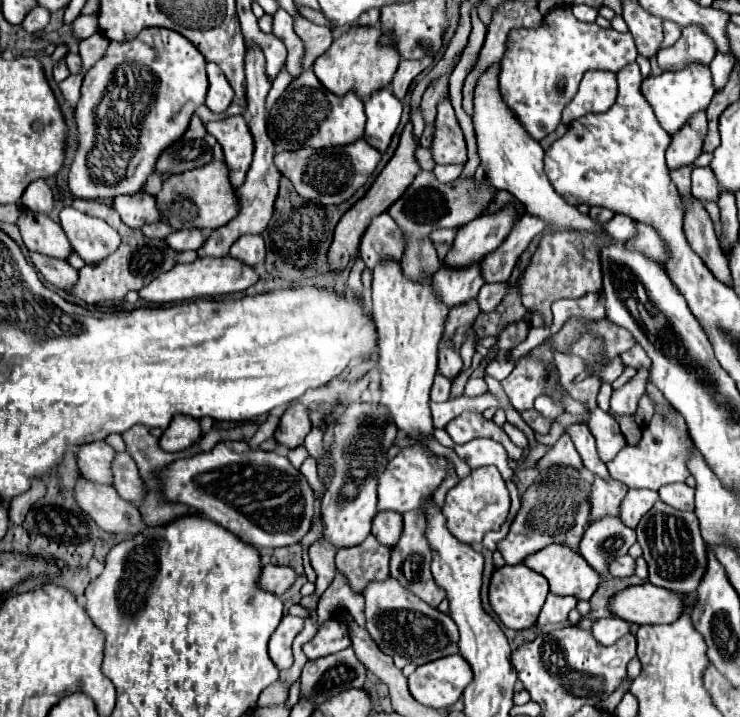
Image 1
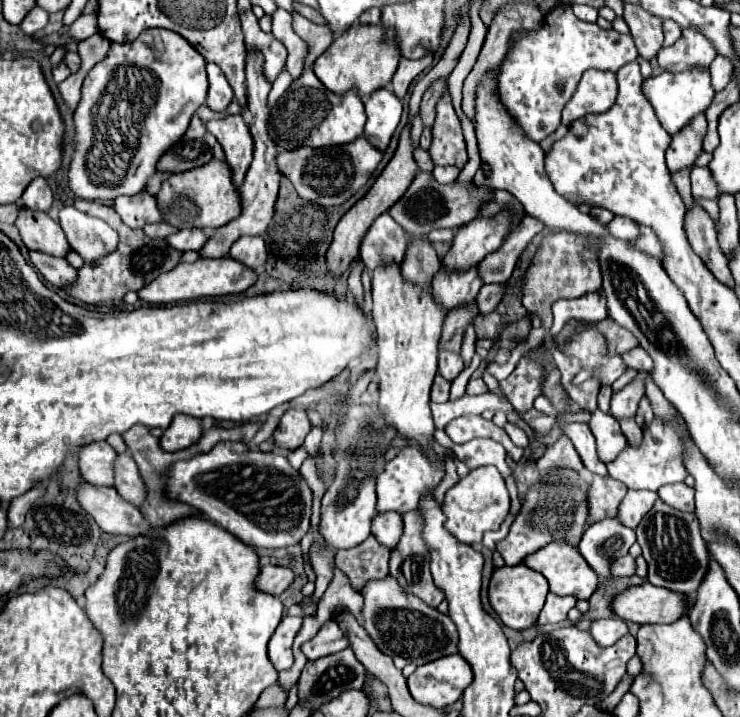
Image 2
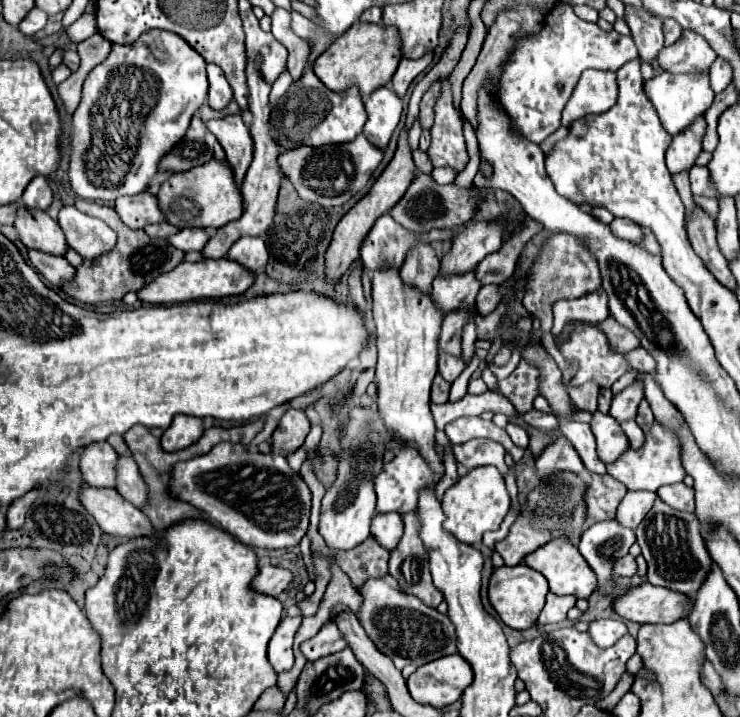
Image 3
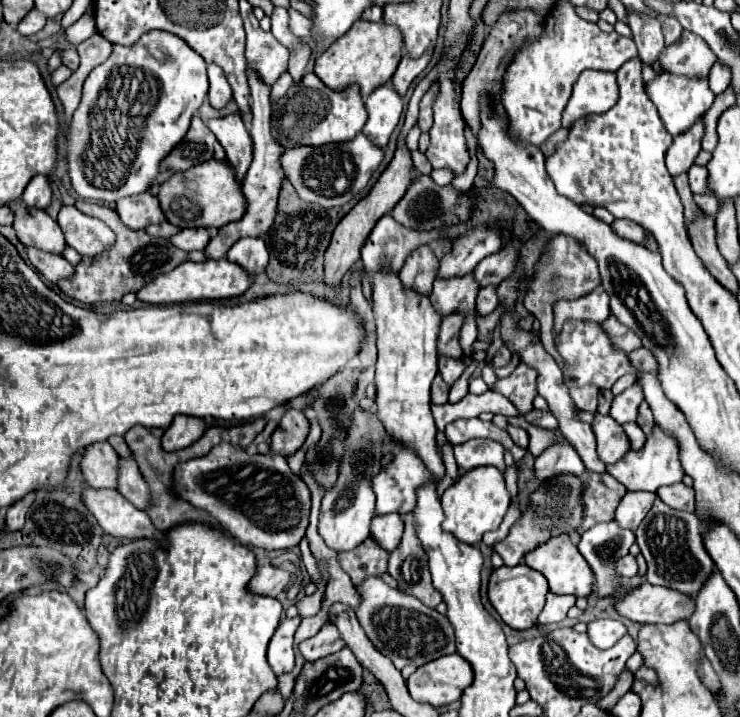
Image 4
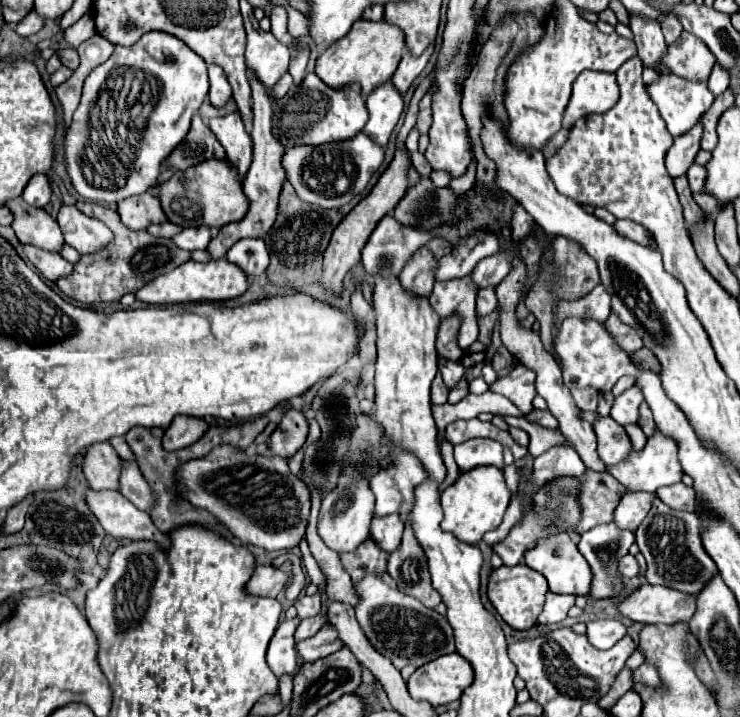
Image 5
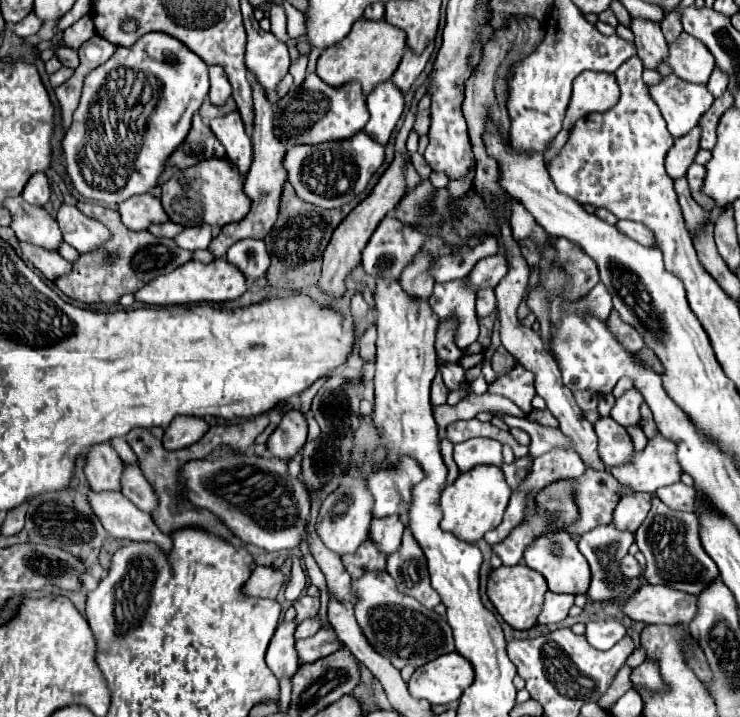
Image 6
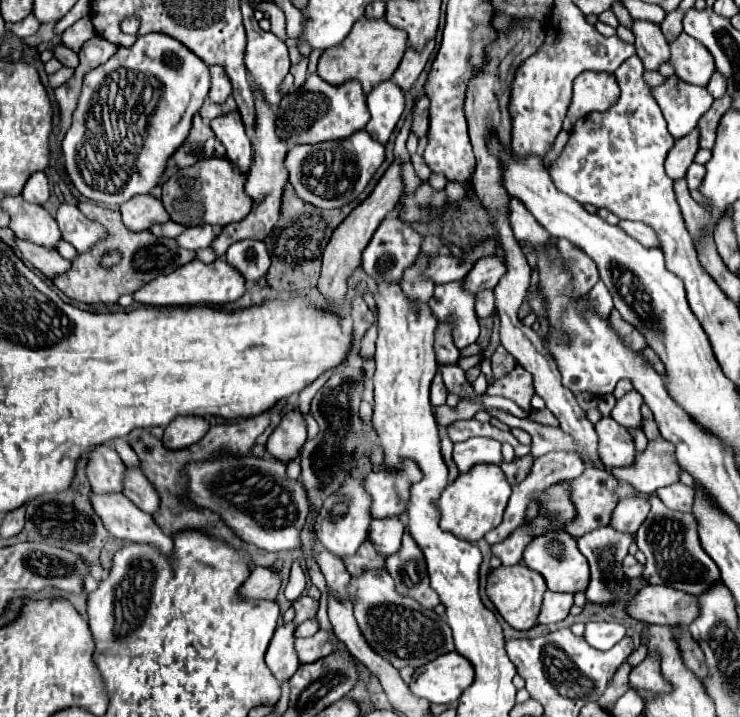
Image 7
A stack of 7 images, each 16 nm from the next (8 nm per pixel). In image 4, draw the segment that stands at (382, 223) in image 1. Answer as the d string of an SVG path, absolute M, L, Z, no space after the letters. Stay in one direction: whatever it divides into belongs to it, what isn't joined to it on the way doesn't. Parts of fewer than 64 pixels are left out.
M384 214L376 222L376 226L372 228L372 232L368 234L368 238L366 238L364 246L362 246L362 264L364 264L364 270L366 272L390 272L390 270L400 272L400 268L404 266L408 254L416 246L420 246L424 242L430 242L434 238L436 238L436 234L432 234L432 232L414 232L414 230L408 230L402 224L398 224L390 214Z

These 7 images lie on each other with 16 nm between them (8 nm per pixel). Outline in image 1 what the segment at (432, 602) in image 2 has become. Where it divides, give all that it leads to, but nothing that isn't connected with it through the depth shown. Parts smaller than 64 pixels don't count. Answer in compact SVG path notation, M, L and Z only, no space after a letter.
M410 510L404 514L404 532L398 540L398 544L392 548L392 558L390 558L390 574L392 578L396 578L404 588L408 588L410 592L414 592L416 596L420 596L424 602L438 606L444 598L446 592L434 582L434 576L430 572L430 564L432 564L432 550L430 544L424 536L426 530L426 518L424 518L424 510Z

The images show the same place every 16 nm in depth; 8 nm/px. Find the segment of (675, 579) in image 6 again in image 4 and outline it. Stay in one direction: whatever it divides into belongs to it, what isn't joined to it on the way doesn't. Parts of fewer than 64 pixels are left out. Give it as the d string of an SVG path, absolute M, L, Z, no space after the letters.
M656 498L650 514L636 530L636 542L648 562L646 580L650 584L666 586L688 596L696 596L708 576L714 572L714 562L708 552L704 552L704 540L700 540L700 530L702 524L696 514L672 510L660 498Z

